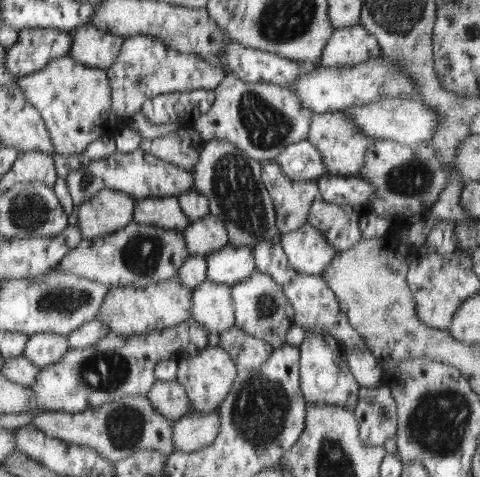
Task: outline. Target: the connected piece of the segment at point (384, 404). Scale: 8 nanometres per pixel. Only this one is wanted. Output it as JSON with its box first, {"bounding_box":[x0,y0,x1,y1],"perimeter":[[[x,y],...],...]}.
{"bounding_box":[353,384,397,447],"perimeter":[[[386,384],[360,386],[353,411],[359,422],[360,438],[365,443],[379,447],[397,434],[397,406]]]}

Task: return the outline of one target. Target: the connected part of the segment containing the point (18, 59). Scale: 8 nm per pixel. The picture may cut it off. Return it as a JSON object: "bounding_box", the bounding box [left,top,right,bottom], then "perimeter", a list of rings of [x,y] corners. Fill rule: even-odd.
{"bounding_box":[6,28,73,78],"perimeter":[[[55,28],[20,29],[15,46],[6,47],[6,68],[20,78],[42,70],[50,60],[69,54],[73,36]]]}

